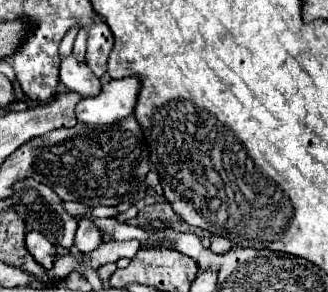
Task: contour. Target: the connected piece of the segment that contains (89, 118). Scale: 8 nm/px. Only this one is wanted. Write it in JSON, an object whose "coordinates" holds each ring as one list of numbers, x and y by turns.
{"coordinates":[[135,78,111,80,99,96,83,98,75,106,75,116,83,124,113,124,127,118,137,102,139,82]]}

